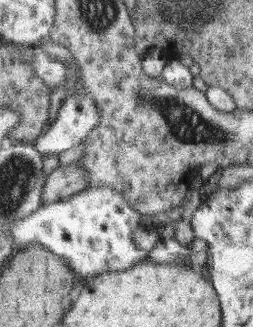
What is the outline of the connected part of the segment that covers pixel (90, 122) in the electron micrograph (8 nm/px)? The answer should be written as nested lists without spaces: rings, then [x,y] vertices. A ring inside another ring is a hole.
[[[71,94],[63,102],[57,120],[45,135],[38,137],[37,148],[43,156],[63,154],[79,144],[84,144],[95,128],[101,125],[95,96]]]

